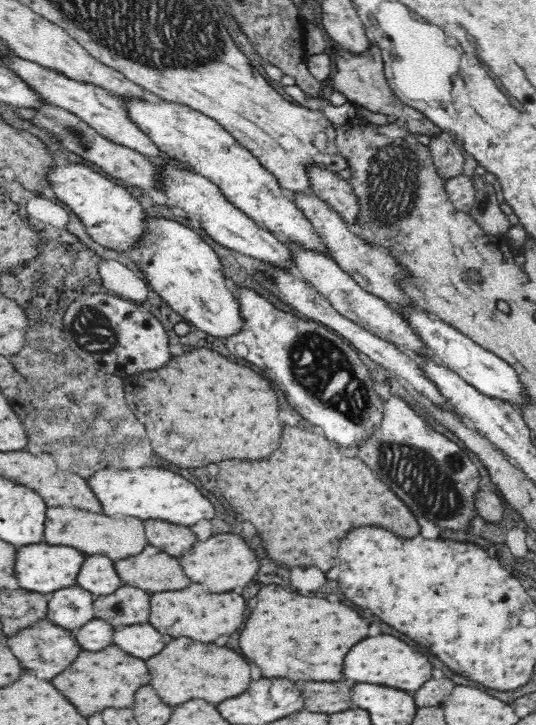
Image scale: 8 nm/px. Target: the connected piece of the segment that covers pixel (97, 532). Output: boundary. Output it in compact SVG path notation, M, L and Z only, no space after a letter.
M50 508L46 512L46 528L44 530L48 544L62 544L62 546L74 546L84 554L104 554L112 560L136 556L146 546L146 534L144 526L138 518L110 518L104 514L86 512L78 508Z

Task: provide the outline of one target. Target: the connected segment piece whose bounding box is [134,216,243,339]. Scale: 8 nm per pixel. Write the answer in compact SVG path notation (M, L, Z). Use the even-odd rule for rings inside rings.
M146 216L143 235L135 242L137 266L146 274L149 288L166 300L187 322L216 337L226 338L243 325L232 285L222 272L216 252L182 220Z

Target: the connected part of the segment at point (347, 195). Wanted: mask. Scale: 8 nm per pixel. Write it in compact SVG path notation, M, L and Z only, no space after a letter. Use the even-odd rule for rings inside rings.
M308 166L310 189L313 194L330 205L347 224L354 228L358 222L358 195L348 179L319 166Z

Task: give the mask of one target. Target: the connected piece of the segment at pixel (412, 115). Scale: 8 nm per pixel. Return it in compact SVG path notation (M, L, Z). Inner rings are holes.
M371 42L367 51L360 54L346 51L344 48L336 51L334 54L334 66L336 66L336 74L328 82L329 91L341 92L350 103L356 106L364 106L364 108L374 113L384 114L384 116L387 116L389 123L406 127L410 132L415 132L415 134L426 134L429 137L443 135L438 125L434 124L419 110L404 104L393 93L385 77L381 50L374 42Z

